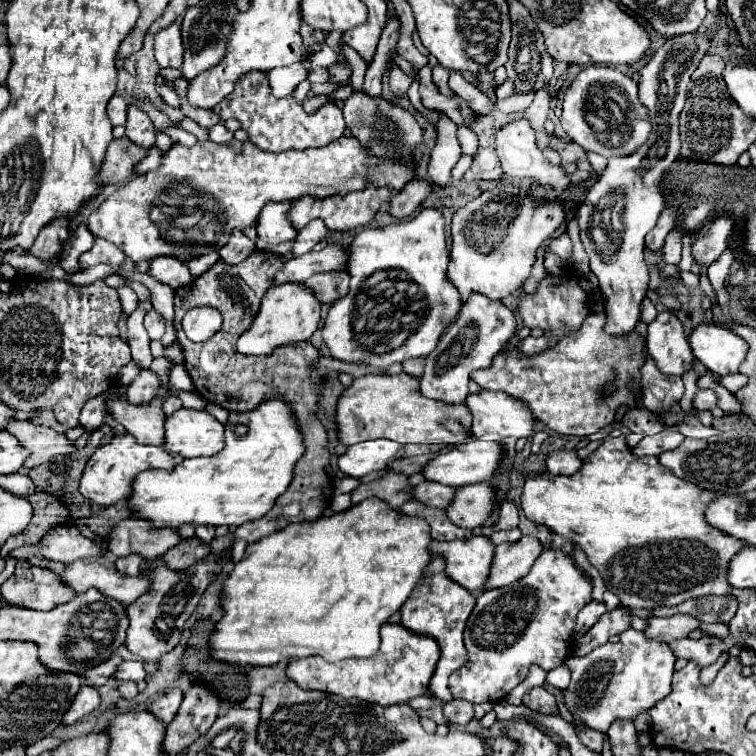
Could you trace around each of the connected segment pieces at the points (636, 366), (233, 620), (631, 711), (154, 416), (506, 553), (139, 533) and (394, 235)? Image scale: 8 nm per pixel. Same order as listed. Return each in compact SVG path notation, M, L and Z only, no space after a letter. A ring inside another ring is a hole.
M591 313L583 327L569 337L565 337L559 345L547 349L541 355L535 357L523 357L519 351L501 351L491 367L479 369L471 373L471 379L481 387L481 389L491 389L491 391L503 391L507 395L513 395L521 401L525 401L533 415L543 421L549 429L567 435L567 437L589 437L603 427L611 425L615 421L615 413L623 405L635 403L633 399L641 395L641 365L647 359L647 349L645 349L645 337L637 333L635 329L627 335L611 337L603 331L605 327L605 313ZM615 385L615 391L609 393L607 387Z
M373 497L341 513L311 523L293 523L257 543L249 543L241 563L233 567L223 585L225 615L209 639L211 655L239 665L273 665L287 657L321 655L329 663L337 663L347 657L377 653L381 625L401 609L425 577L425 565L431 561L431 541L431 527L425 519L403 515Z
M627 629L619 643L605 643L593 653L579 657L571 653L565 659L573 671L571 685L565 691L565 707L573 715L573 723L585 723L591 729L605 733L615 719L633 719L645 709L671 693L671 679L675 673L673 651L667 643L645 637L643 631Z
M171 391L157 395L149 405L133 405L125 397L109 399L109 413L131 433L139 445L165 445L163 401Z
M523 535L517 543L497 545L485 589L507 587L509 583L525 577L541 553L543 545L539 545L539 539L533 535Z
M131 517L113 527L113 533L109 537L109 549L117 557L139 553L151 561L161 557L179 541L181 537L177 529L157 529L151 521Z
M423 209L411 221L393 223L383 229L359 231L351 243L347 263L351 289L343 299L331 305L327 323L323 325L323 341L331 357L355 365L371 365L381 371L393 363L413 357L427 357L437 347L437 341L449 325L453 325L461 309L461 297L457 297L457 289L449 285L449 277L445 273L447 263L449 251L443 231L443 215L437 209Z

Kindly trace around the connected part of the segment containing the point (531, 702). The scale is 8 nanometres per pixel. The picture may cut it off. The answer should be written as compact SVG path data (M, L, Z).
M543 687L531 689L531 691L523 697L523 703L525 703L529 709L539 711L539 713L545 713L545 715L559 715L559 707L557 707L555 695L549 693L549 691L543 689Z

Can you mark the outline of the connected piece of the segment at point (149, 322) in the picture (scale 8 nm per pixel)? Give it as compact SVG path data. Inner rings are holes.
M149 311L145 315L145 329L151 339L161 339L165 333L165 319L157 311Z

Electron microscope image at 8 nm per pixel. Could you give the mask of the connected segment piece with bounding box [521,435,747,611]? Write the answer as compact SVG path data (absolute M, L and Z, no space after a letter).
M621 435L605 437L575 475L553 477L545 471L535 479L527 479L521 507L531 521L547 525L559 535L579 543L591 565L603 575L607 589L619 597L621 605L645 607L651 611L661 605L679 605L693 597L725 595L733 591L727 581L729 561L747 545L745 541L737 541L737 537L729 537L727 533L705 525L705 509L717 495L717 491L707 491L691 481L681 481L669 473L657 457L633 457Z

